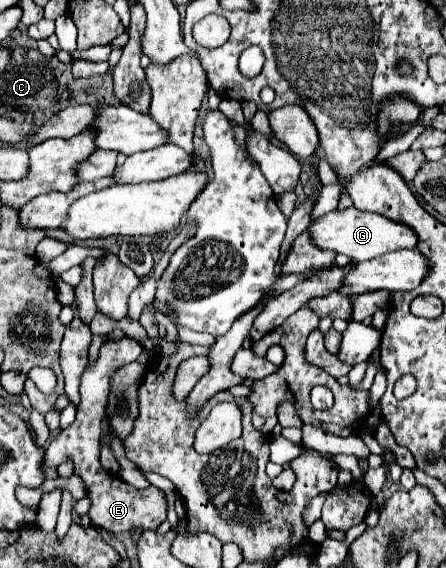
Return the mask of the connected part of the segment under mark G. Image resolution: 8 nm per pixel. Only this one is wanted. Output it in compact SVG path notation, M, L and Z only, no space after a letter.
M354 206L346 208L342 212L340 210L328 212L326 216L318 218L314 224L310 224L308 232L312 234L314 244L318 248L346 254L354 262L372 260L372 258L382 256L386 252L404 250L404 248L416 248L418 246L418 236L414 234L414 230L410 230L410 226L406 226L402 222L394 222L394 220L390 220L386 216L380 216L380 214L356 210Z

